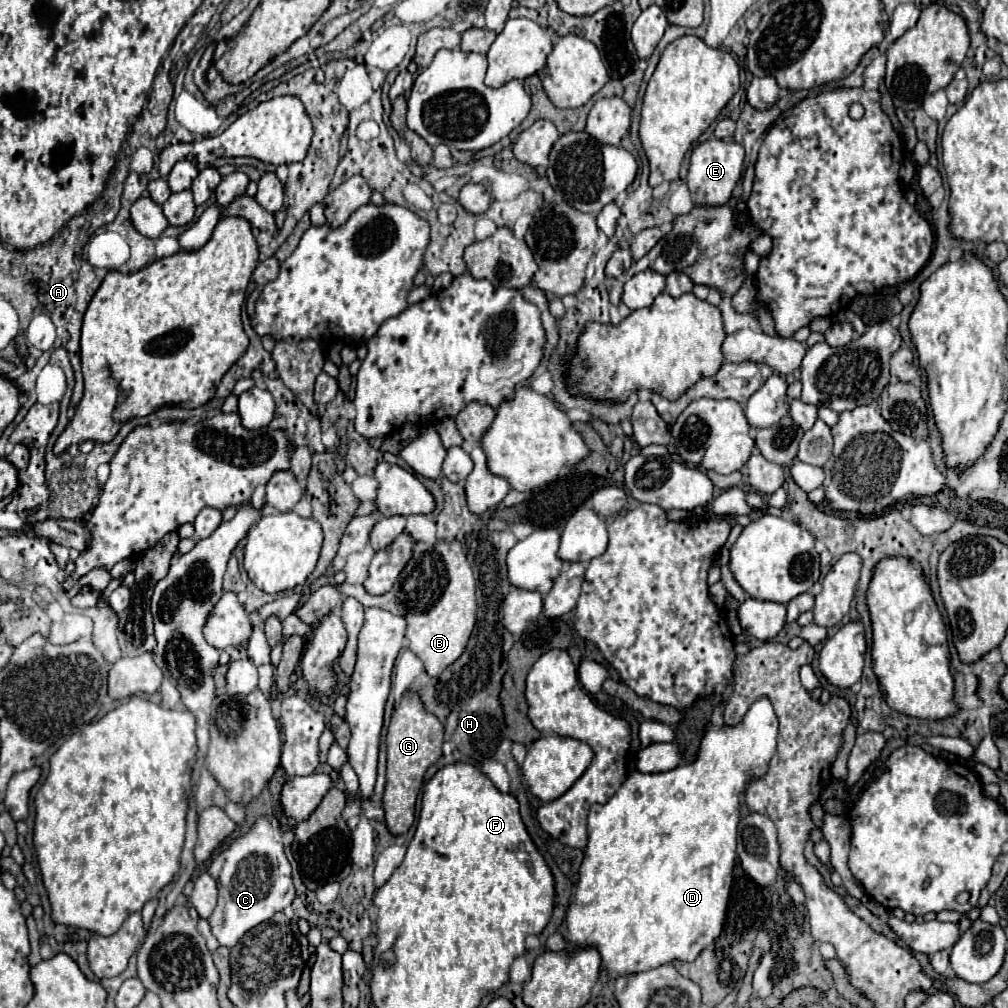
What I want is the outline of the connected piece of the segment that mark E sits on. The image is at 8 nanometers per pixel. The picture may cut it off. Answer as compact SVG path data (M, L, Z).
M709 138L705 142L699 142L691 152L691 164L687 172L687 186L693 202L707 206L725 204L731 198L733 188L743 174L743 158L745 158L743 146L737 142L725 142L719 138Z

